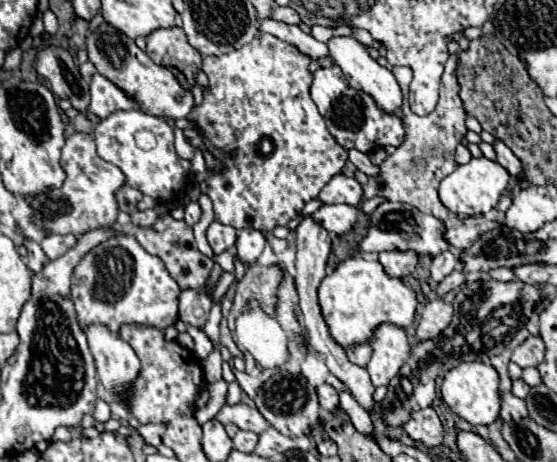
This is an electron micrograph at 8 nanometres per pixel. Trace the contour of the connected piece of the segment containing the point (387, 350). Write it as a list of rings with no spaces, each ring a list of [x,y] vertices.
[[[382,324],[376,330],[376,340],[370,342],[374,354],[366,366],[374,386],[388,386],[392,376],[400,372],[404,360],[410,356],[410,344],[404,328],[394,324]]]

